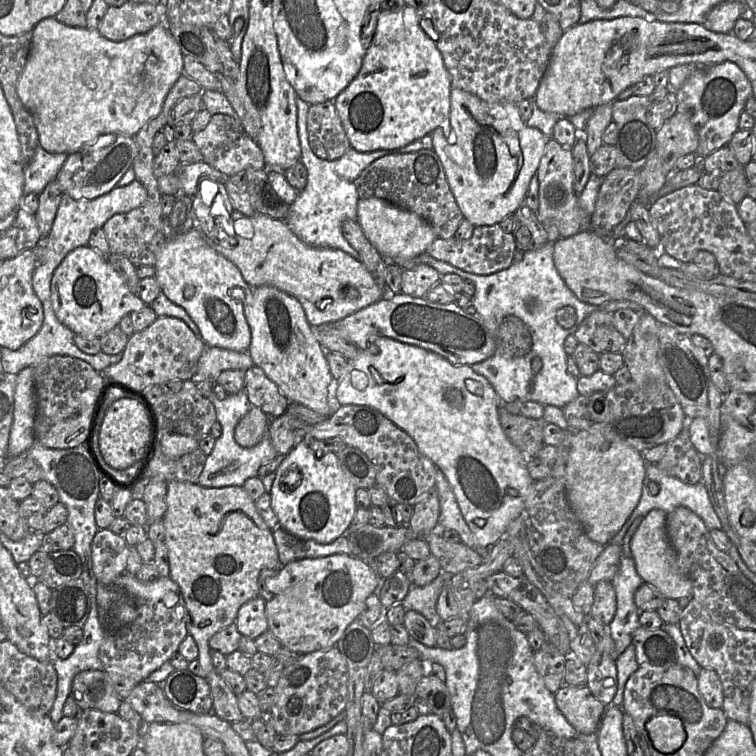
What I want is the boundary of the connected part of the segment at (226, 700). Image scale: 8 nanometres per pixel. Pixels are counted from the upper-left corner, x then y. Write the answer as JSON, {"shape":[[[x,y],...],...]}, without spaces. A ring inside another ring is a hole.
{"shape":[[[211,671],[207,674],[206,680],[213,701],[212,713],[229,723],[246,720],[239,709],[237,695],[225,684],[219,673]]]}

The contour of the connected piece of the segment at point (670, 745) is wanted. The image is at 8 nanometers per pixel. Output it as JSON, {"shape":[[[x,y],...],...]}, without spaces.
{"shape":[[[653,716],[647,721],[646,730],[654,747],[664,754],[678,751],[686,741],[683,723],[675,716]]]}

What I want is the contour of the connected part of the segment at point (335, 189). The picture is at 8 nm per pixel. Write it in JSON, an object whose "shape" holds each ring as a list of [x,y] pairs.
{"shape":[[[299,97],[297,104],[297,126],[301,146],[300,162],[308,171],[308,182],[295,201],[290,205],[286,218],[287,225],[304,243],[313,247],[338,249],[360,259],[358,252],[347,242],[342,233],[342,224],[348,219],[357,219],[357,204],[359,196],[356,179],[360,173],[374,160],[394,153],[410,153],[432,148],[432,135],[427,134],[403,147],[396,149],[381,149],[371,152],[358,152],[352,148],[336,160],[321,159],[310,148],[307,132],[307,114],[310,104]]]}

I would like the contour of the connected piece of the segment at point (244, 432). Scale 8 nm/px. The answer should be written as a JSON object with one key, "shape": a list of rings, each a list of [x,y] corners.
{"shape":[[[252,405],[235,426],[235,441],[245,448],[255,446],[267,433],[270,421],[271,417],[258,407]]]}

